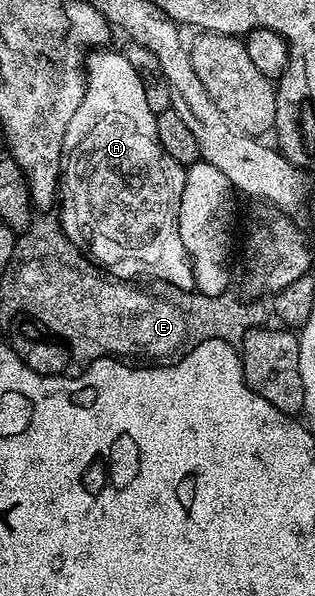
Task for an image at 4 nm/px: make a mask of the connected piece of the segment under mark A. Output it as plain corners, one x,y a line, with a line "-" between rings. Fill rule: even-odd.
108,47
97,48
89,52
86,57
85,94
82,97
82,103
78,106
78,111
75,111
74,117
67,124
65,137
62,139
58,207
65,212
59,217
67,222
68,232
72,233
77,240
81,237
89,239
96,250
96,256
100,257
104,264
111,265
116,273
153,273
159,279
174,281
177,285
191,285
191,281
195,278
194,271
186,255
186,247
182,245
182,235
178,235
178,207
182,203
182,187
186,183
185,166
170,159
170,155
166,155
166,151
160,146
160,140
156,138
156,113
150,111
150,103
146,103
146,87
138,71
130,63
130,59
124,57
123,52
111,53
110,50
111,48

